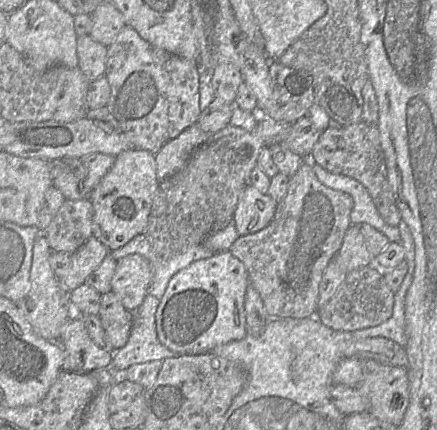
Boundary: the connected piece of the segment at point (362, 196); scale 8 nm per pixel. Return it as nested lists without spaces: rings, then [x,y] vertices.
[[[312,162],[312,169],[318,180],[331,189],[349,194],[353,199],[353,208],[350,213],[351,224],[369,224],[383,233],[390,242],[401,242],[400,231],[397,226],[388,225],[380,216],[368,190],[357,180],[335,174]]]

